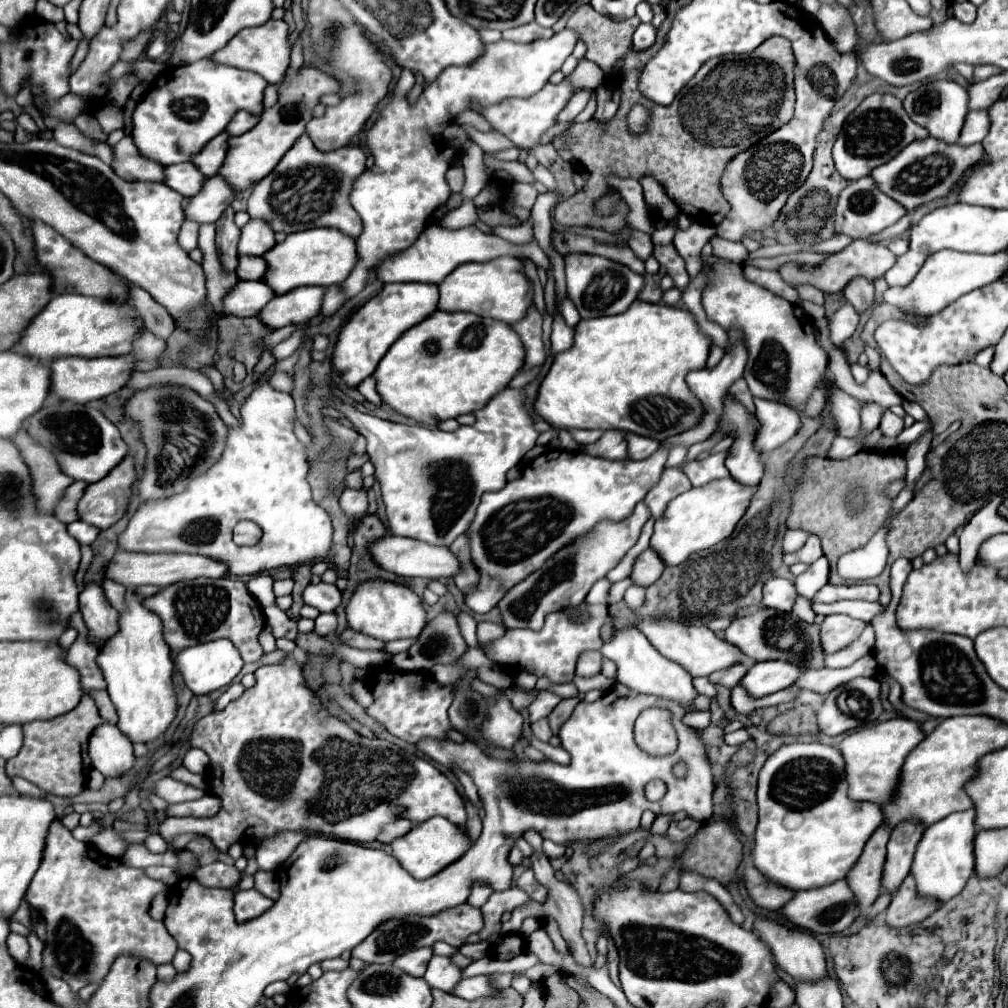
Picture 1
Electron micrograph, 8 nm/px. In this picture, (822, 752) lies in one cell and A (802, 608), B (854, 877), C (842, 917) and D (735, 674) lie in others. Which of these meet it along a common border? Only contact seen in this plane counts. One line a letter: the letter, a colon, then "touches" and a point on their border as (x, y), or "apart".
A: apart
B: touches (862, 850)
C: touches (821, 885)
D: apart

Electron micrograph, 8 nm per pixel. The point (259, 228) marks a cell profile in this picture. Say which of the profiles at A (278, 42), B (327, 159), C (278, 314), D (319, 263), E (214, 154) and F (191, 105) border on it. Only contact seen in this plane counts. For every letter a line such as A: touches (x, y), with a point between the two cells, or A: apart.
A: apart
B: touches (265, 222)
C: apart
D: touches (269, 249)
E: apart
F: apart

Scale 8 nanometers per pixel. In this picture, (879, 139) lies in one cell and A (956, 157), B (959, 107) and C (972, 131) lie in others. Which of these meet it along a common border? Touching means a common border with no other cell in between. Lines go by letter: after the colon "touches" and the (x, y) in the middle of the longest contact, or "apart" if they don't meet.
A: touches (898, 153)
B: touches (912, 119)
C: apart

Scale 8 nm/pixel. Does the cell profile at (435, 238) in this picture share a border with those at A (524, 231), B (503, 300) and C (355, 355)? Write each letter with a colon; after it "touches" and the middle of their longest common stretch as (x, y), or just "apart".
A: touches (512, 242)
B: touches (478, 261)
C: touches (411, 281)

